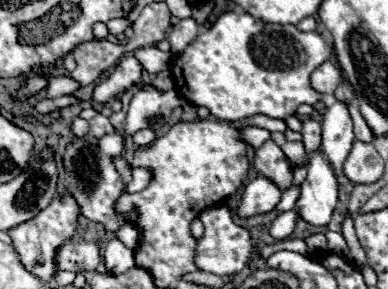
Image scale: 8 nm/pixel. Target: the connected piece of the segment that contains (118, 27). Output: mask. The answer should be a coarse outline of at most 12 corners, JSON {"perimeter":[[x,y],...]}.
{"perimeter":[[129,18],[109,20],[109,32],[113,36],[125,32],[131,26]]}

